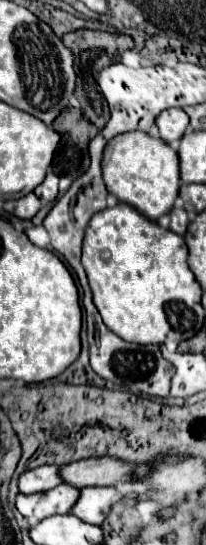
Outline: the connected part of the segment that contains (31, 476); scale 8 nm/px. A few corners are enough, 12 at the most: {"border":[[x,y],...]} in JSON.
{"border":[[43,465],[19,477],[23,495],[63,483],[59,465]]}

